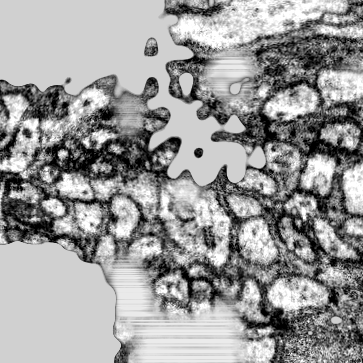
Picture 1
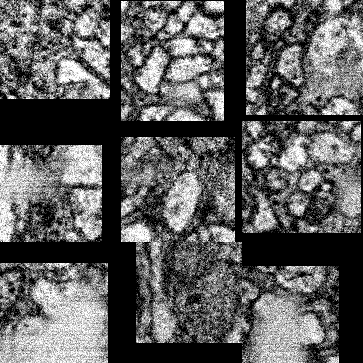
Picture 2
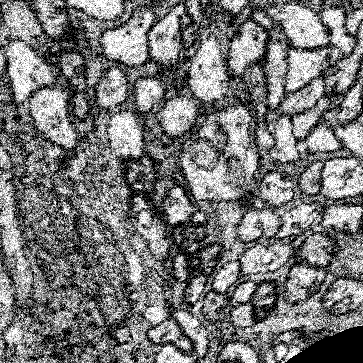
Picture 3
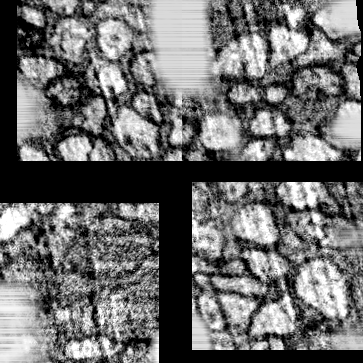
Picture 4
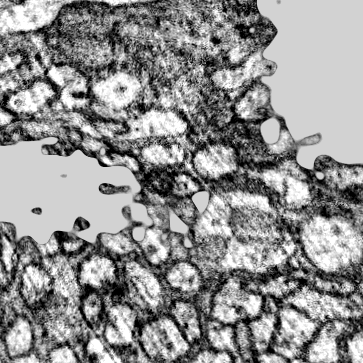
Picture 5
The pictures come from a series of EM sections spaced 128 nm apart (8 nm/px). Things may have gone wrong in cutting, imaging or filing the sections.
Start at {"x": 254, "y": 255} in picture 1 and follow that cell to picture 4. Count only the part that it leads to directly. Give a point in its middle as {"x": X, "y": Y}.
{"x": 255, "y": 223}

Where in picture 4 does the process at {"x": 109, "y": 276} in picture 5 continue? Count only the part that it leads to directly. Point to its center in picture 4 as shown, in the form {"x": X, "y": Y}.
{"x": 39, "y": 70}

